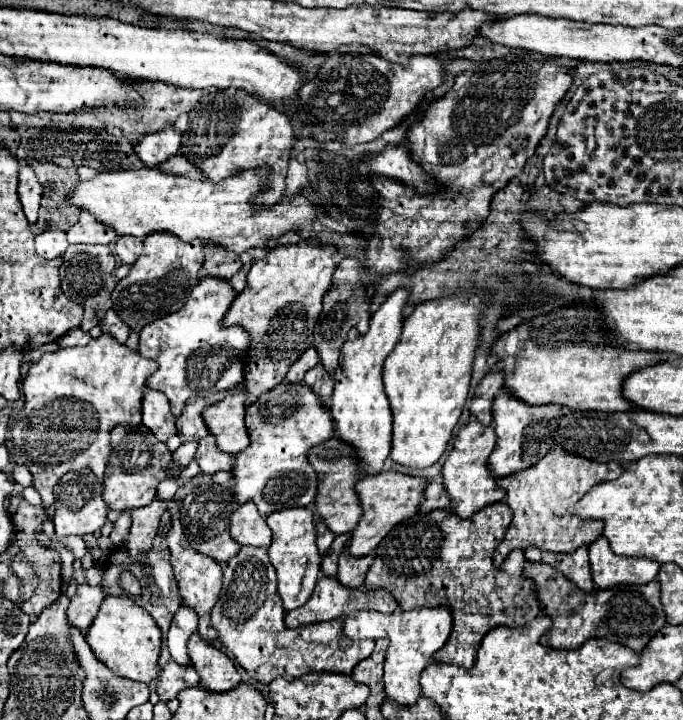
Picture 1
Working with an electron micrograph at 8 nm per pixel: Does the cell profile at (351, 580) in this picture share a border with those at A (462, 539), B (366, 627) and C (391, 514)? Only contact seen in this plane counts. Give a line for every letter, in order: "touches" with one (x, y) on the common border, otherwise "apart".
A: touches (369, 568)
B: apart
C: touches (356, 556)

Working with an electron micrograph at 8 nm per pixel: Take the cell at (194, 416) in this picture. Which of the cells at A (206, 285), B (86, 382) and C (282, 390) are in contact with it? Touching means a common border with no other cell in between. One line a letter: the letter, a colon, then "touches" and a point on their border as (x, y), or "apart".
A: touches (201, 392)
B: apart
C: apart

